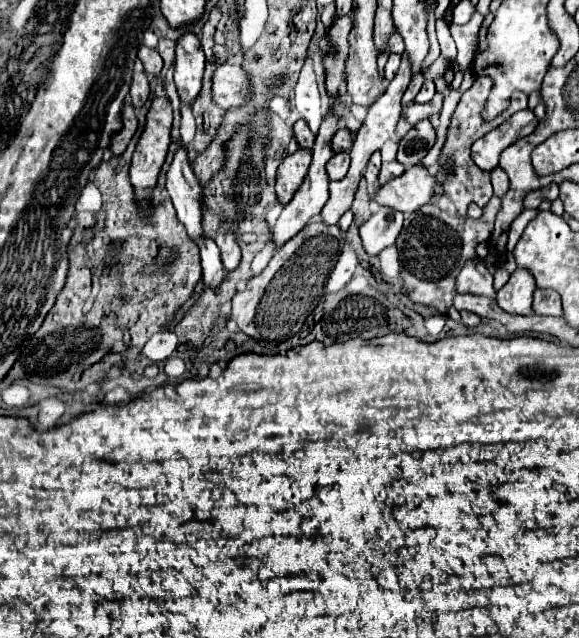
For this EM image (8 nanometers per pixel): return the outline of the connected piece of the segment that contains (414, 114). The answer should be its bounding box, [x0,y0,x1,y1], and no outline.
[402,93,442,127]

